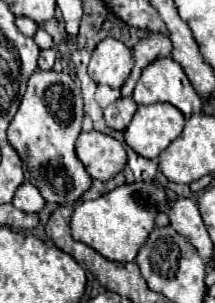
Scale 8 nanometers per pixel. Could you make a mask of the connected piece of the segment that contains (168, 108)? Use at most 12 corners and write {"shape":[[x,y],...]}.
{"shape":[[171,103],[139,105],[125,143],[157,159],[181,135],[185,117]]}

